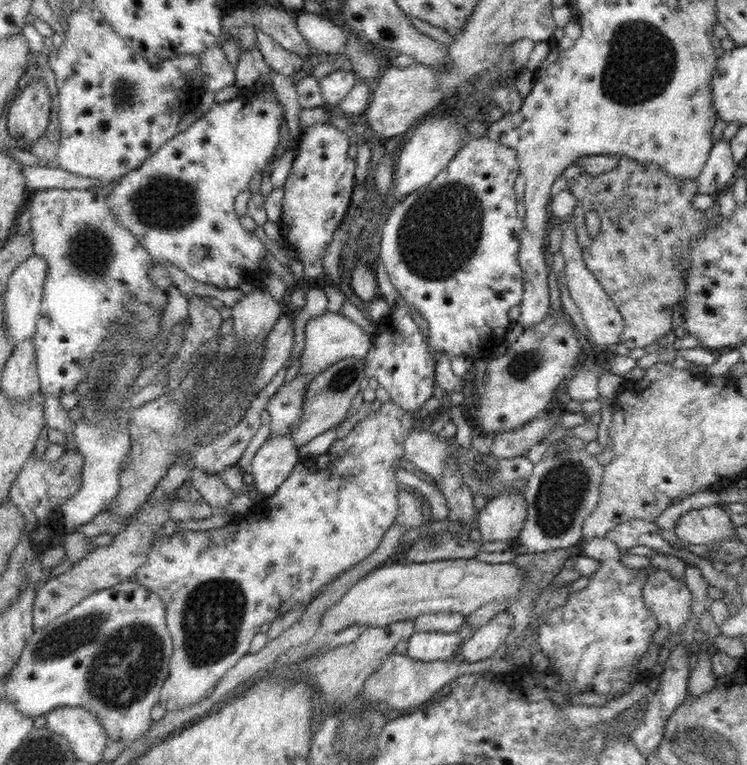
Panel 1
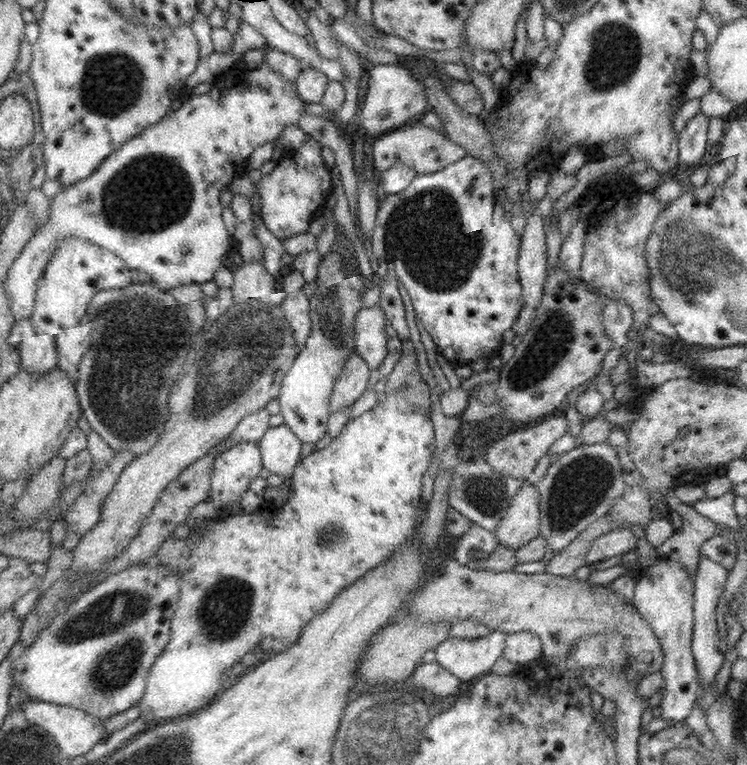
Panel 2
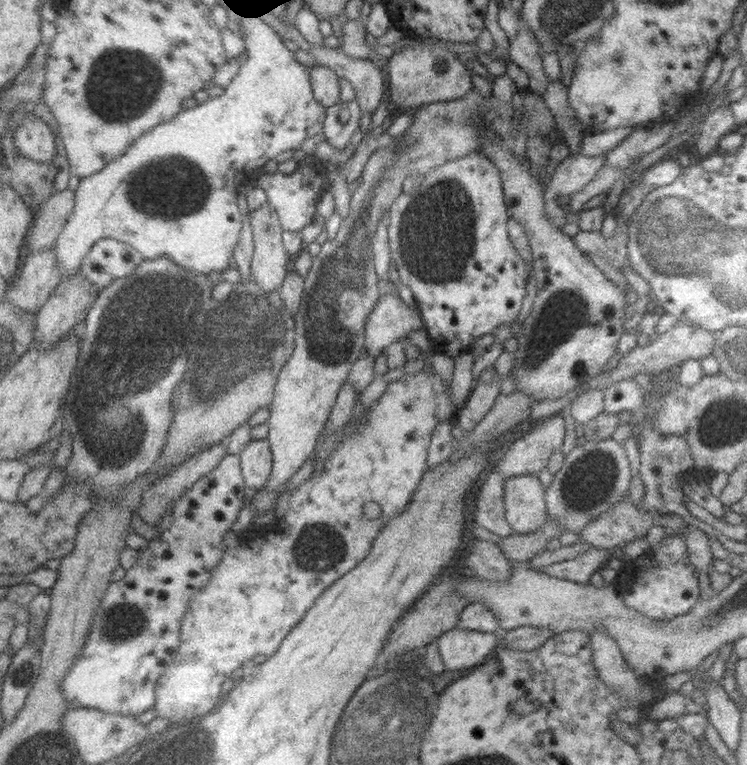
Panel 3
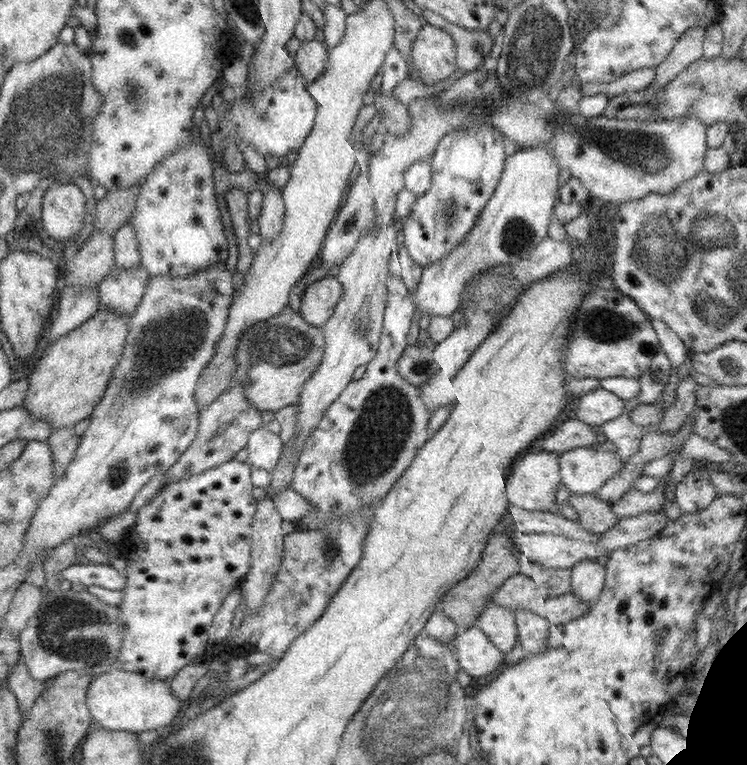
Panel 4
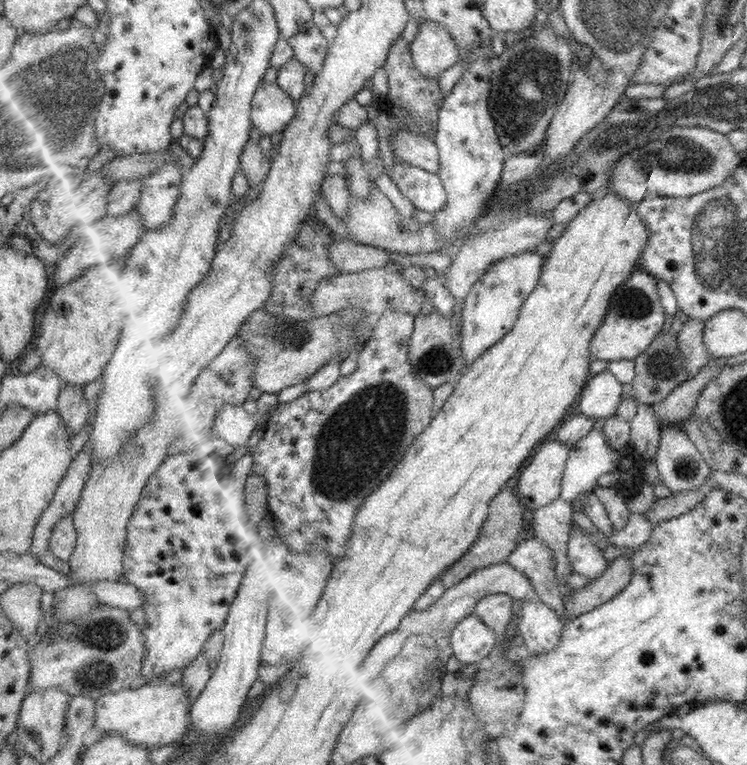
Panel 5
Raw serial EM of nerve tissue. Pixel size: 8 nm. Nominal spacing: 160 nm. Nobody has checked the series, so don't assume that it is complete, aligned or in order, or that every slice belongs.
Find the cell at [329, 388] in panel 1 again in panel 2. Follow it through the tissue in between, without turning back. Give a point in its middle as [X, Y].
[355, 378]

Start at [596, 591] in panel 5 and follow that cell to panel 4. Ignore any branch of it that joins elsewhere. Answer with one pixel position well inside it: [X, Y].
[553, 611]

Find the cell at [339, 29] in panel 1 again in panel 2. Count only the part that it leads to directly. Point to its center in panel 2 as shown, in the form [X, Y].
[286, 14]

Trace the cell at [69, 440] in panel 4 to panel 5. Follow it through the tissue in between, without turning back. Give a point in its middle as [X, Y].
[76, 410]

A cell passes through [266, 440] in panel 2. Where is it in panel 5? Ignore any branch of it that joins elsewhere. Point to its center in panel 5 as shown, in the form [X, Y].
[234, 425]

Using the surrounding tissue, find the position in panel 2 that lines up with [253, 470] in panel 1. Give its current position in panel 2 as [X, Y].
[267, 461]

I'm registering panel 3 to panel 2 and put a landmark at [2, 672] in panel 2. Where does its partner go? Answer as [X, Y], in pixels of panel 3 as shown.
[13, 681]

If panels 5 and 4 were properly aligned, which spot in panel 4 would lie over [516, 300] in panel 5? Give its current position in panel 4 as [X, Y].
[507, 295]

